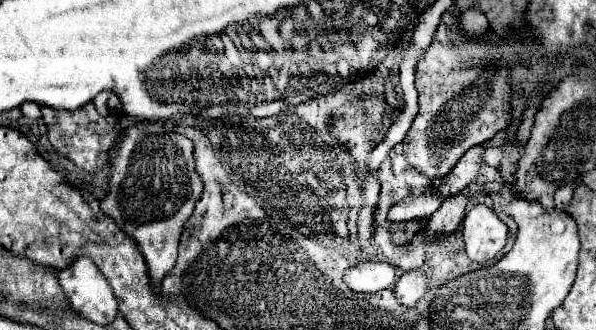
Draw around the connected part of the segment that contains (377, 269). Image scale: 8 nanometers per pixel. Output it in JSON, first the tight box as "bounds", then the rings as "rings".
{"bounds":[344,262,396,292],"rings":[[[364,262],[350,268],[344,280],[354,292],[378,292],[394,286],[396,270],[396,266],[386,262]]]}

